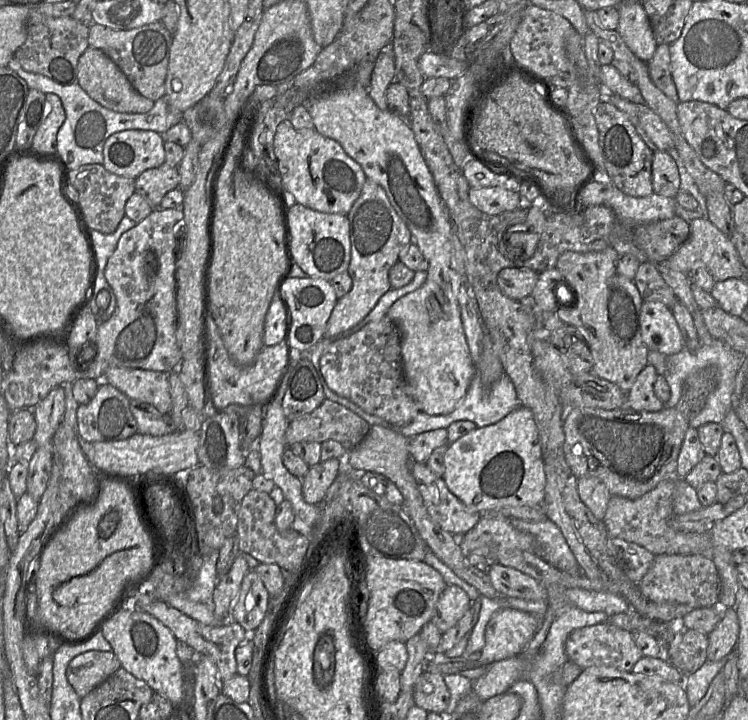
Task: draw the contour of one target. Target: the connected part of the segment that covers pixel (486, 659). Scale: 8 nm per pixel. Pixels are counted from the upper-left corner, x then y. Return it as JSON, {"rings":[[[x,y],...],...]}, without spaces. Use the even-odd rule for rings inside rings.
{"rings":[[[502,608],[496,611],[487,623],[485,645],[480,650],[482,665],[501,661],[524,651],[528,643],[542,626],[543,618],[514,608]]]}

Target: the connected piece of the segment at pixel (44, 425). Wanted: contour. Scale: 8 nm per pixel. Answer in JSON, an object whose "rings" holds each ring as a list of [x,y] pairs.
{"rings":[[[62,386],[53,388],[32,410],[36,421],[33,440],[37,448],[51,445],[65,414],[64,388]]]}

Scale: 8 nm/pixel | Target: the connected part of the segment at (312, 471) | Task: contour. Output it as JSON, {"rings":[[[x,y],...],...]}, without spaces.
{"rings":[[[331,458],[311,466],[302,478],[302,495],[308,504],[321,502],[339,474],[340,461]]]}

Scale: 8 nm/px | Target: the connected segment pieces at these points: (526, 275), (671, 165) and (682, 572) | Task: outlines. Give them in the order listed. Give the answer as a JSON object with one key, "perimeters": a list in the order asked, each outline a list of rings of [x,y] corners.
{"perimeters":[[[[528,267],[504,268],[498,273],[497,284],[507,297],[514,300],[526,299],[531,296],[538,275]]],[[[655,151],[652,160],[651,179],[653,192],[675,198],[680,190],[680,175],[673,157],[668,151]]],[[[655,555],[638,586],[642,594],[652,602],[681,603],[695,608],[718,606],[719,574],[713,561],[702,555]]]]}

